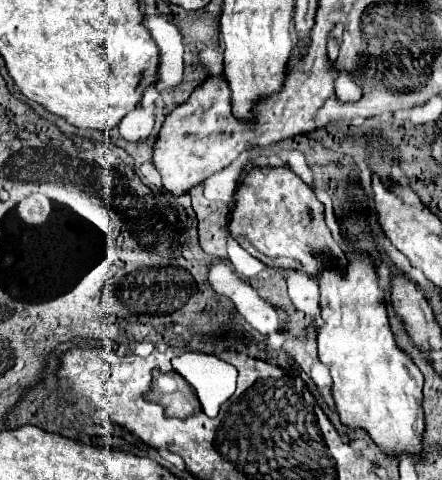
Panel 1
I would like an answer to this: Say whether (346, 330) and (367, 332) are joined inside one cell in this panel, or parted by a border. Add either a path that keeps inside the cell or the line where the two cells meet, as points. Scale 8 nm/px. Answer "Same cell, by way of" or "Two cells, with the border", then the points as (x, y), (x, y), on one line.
Same cell, by way of (354, 335)

